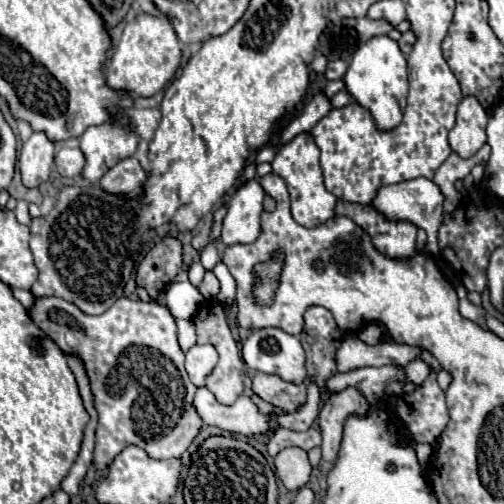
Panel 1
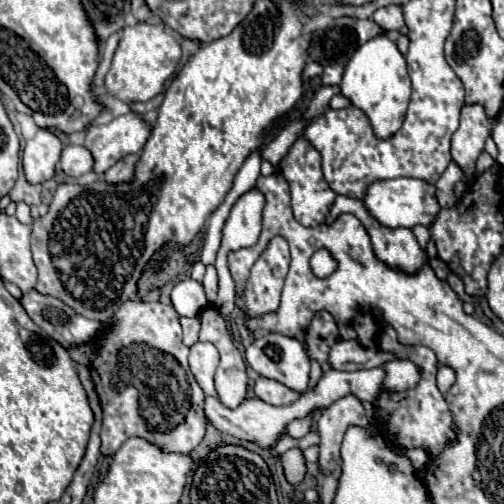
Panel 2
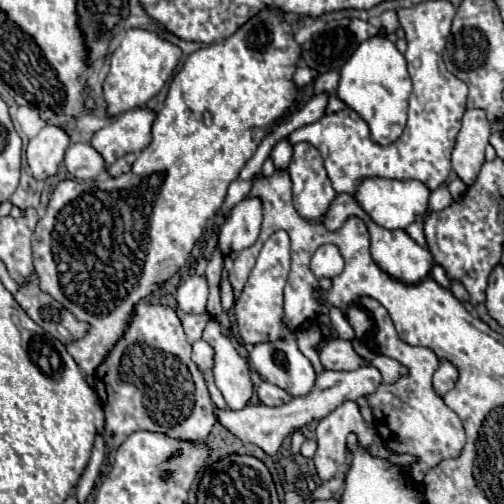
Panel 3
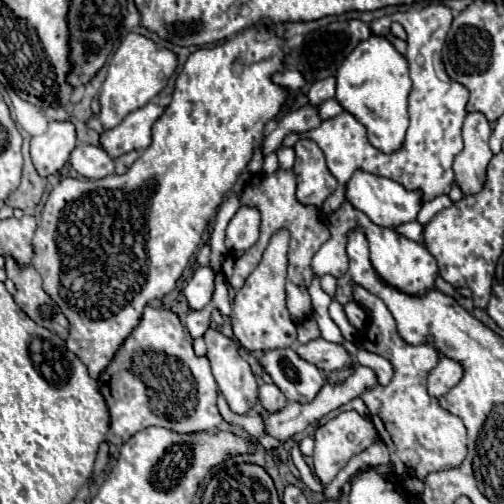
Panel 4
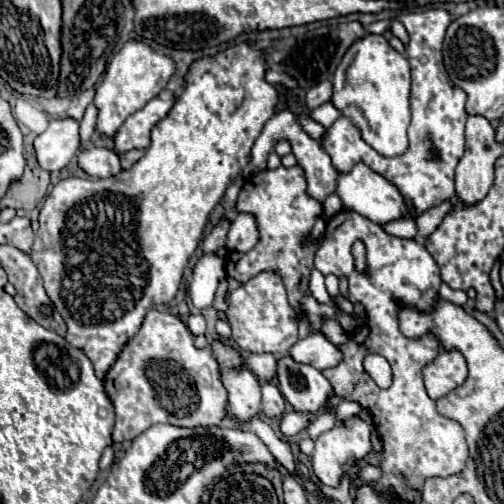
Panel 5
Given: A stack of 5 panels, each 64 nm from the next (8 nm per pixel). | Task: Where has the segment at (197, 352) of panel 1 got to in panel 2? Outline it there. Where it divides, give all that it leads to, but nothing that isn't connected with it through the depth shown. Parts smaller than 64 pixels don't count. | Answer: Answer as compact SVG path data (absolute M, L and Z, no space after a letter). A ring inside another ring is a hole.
M196 342L190 348L190 356L188 356L188 364L190 364L190 372L194 374L194 380L200 384L200 388L204 392L208 392L210 396L216 396L214 390L214 370L218 364L218 350L214 344L208 342Z

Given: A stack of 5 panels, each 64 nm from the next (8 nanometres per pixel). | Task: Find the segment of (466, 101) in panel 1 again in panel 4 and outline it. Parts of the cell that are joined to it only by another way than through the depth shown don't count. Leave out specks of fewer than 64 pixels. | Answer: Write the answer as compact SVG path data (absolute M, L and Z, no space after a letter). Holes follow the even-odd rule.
M470 112L462 126L464 148L454 158L454 174L460 190L464 194L478 192L484 184L484 172L488 162L492 160L492 152L488 148L492 128L482 112Z

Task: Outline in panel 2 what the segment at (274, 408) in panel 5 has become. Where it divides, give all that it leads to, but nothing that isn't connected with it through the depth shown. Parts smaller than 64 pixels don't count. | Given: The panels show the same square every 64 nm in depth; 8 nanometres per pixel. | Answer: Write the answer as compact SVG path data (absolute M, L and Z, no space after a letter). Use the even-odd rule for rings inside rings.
M262 376L254 382L254 394L260 400L264 400L266 404L272 404L272 406L288 406L300 396L300 392L280 384L278 380L262 378Z

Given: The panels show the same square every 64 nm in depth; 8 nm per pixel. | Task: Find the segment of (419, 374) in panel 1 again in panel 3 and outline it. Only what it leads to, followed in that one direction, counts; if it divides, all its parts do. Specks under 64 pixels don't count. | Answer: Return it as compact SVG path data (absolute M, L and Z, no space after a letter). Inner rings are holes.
M358 344L356 352L360 352L360 356L364 356L366 360L372 360L372 366L376 366L380 370L380 374L382 374L384 384L394 384L400 376L404 376L408 372L398 360L392 360L388 356L382 356L382 354L374 354L364 344Z

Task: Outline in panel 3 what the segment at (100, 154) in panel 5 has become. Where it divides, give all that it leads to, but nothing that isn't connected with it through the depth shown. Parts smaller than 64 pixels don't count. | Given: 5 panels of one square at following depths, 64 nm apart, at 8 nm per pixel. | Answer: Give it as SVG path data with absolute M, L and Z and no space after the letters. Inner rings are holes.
M70 144L64 154L64 164L76 180L90 180L106 174L104 160L100 160L100 154L90 144Z

